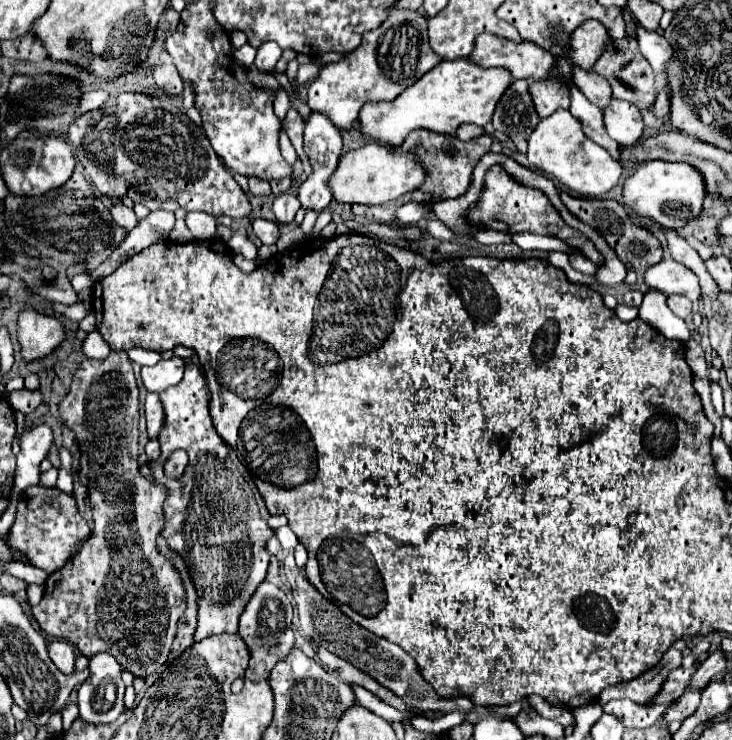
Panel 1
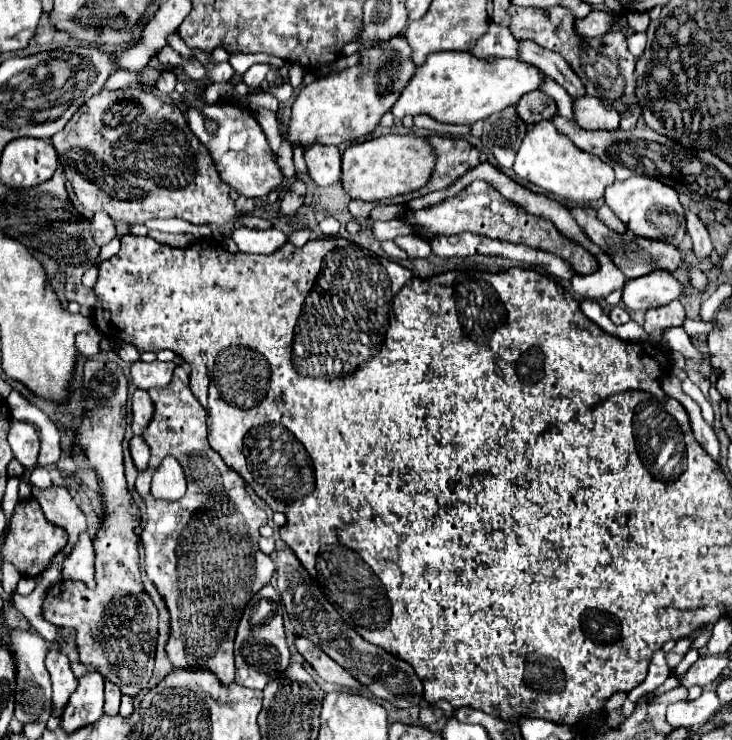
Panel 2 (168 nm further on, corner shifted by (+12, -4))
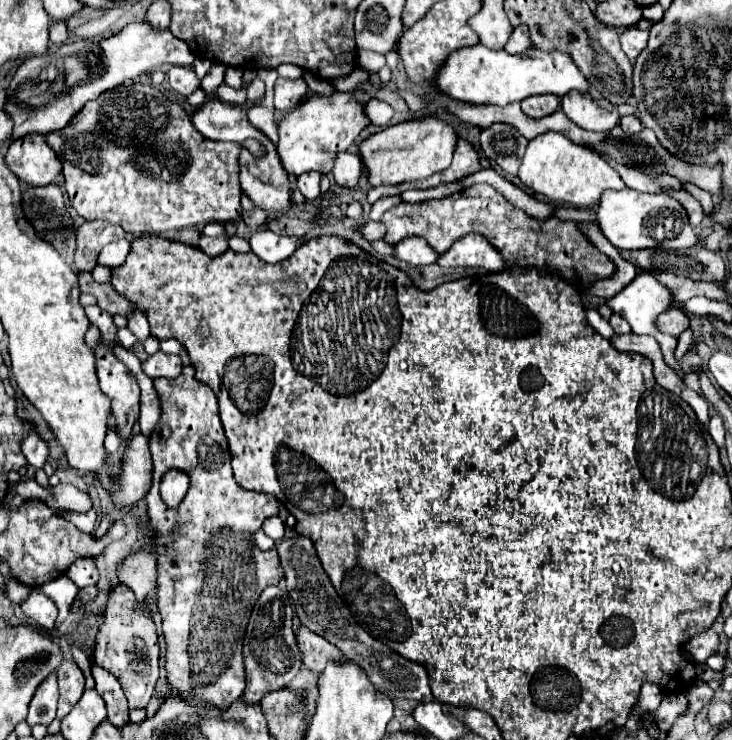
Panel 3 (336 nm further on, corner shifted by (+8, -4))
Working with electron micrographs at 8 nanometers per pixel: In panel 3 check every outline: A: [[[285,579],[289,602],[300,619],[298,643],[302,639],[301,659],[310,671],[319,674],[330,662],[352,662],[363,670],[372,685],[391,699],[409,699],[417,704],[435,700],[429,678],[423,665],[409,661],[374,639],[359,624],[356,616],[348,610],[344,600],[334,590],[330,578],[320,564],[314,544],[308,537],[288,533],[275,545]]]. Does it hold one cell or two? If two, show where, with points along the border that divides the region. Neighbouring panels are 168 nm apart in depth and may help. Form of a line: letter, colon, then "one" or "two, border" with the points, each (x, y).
A: two, border (302, 627), (323, 636), (339, 650), (344, 658)

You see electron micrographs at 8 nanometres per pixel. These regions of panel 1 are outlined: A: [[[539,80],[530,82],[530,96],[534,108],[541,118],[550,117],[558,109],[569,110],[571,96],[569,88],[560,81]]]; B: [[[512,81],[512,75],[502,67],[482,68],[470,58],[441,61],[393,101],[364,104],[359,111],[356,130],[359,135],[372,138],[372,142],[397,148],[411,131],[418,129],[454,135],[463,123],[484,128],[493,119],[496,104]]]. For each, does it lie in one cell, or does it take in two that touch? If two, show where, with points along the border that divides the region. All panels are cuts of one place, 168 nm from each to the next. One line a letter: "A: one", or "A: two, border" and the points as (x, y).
A: one
B: one

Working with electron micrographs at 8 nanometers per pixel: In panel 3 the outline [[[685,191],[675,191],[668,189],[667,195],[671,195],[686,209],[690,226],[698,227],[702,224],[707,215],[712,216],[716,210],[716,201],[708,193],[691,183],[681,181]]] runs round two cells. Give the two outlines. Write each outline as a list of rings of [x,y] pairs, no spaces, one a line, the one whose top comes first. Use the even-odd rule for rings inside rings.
[[[681,181],[682,185],[684,185],[684,189],[686,192],[690,193],[695,199],[700,203],[702,210],[705,211],[705,214],[712,216],[714,211],[716,210],[716,201],[708,193],[691,183],[686,183],[686,181]]]
[[[668,189],[667,195],[671,195],[686,209],[689,217],[690,226],[698,227],[703,220],[707,218],[707,214],[703,211],[700,203],[690,193],[686,191],[675,191]]]

